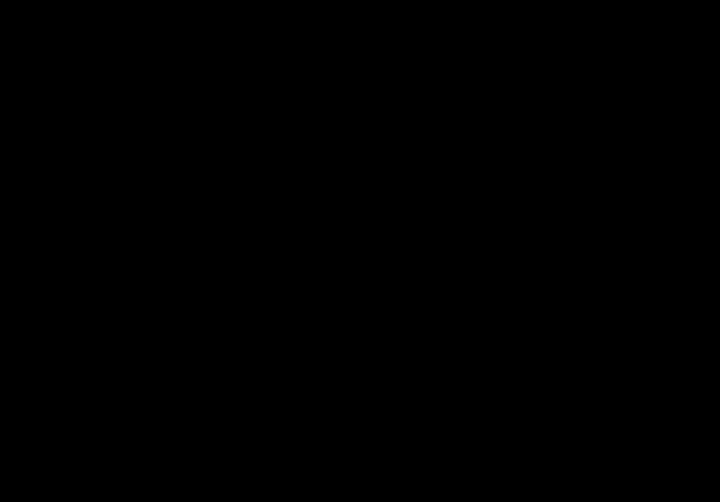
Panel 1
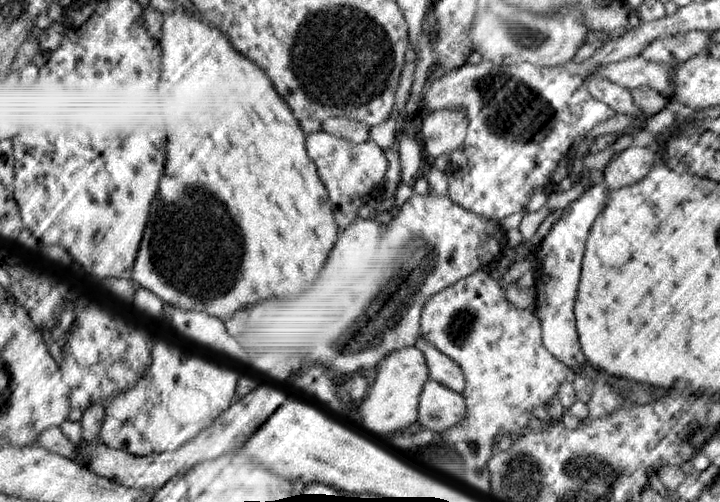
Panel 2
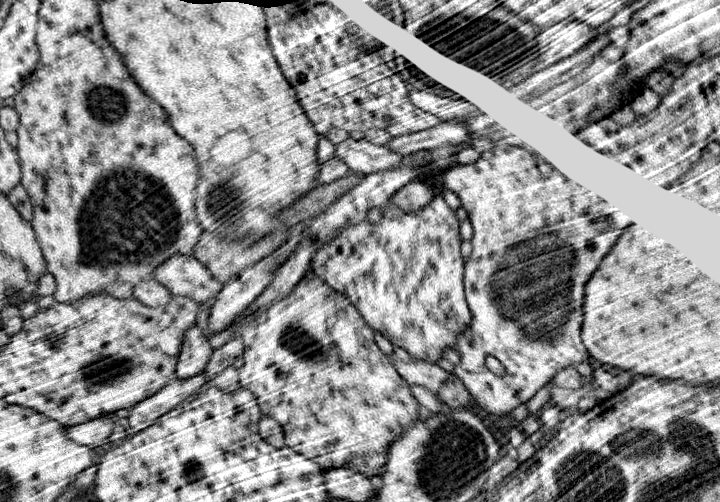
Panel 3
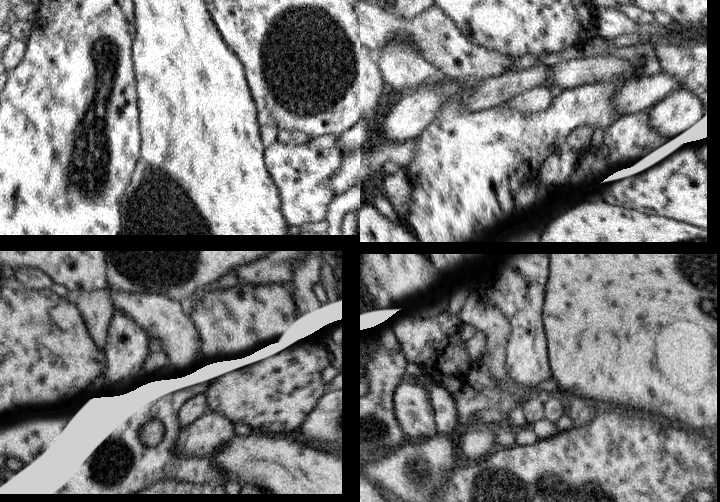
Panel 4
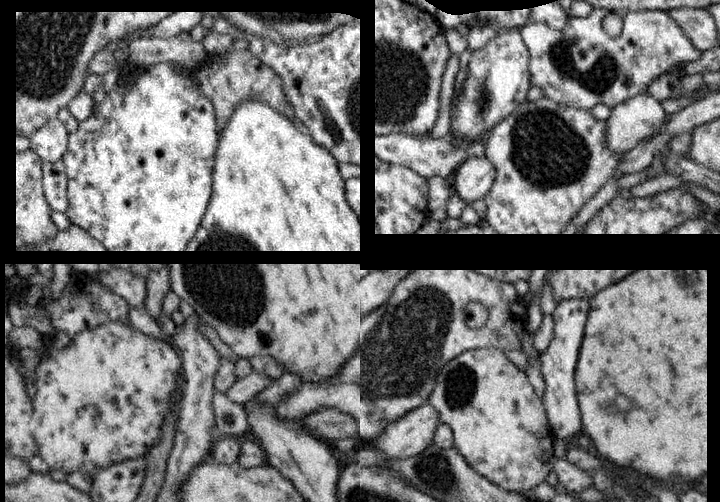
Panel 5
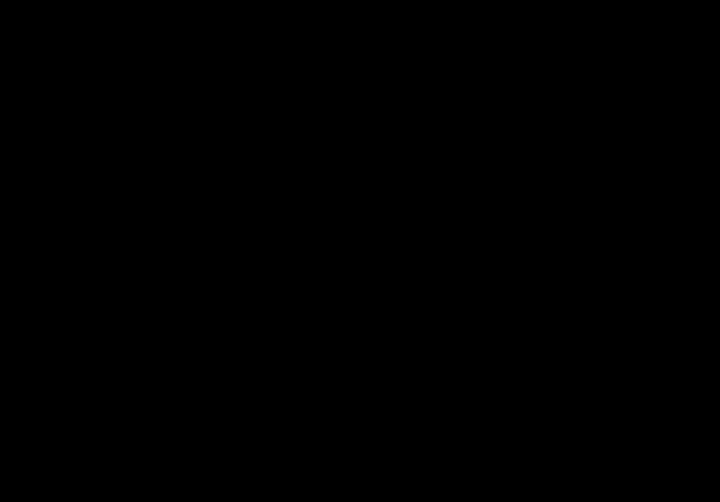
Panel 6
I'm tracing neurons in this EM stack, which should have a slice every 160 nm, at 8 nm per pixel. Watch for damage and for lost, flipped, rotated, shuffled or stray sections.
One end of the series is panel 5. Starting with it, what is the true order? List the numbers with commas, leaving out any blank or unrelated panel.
5, 2, 4, 3

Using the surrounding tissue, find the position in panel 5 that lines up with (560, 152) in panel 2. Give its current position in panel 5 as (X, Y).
(597, 198)

